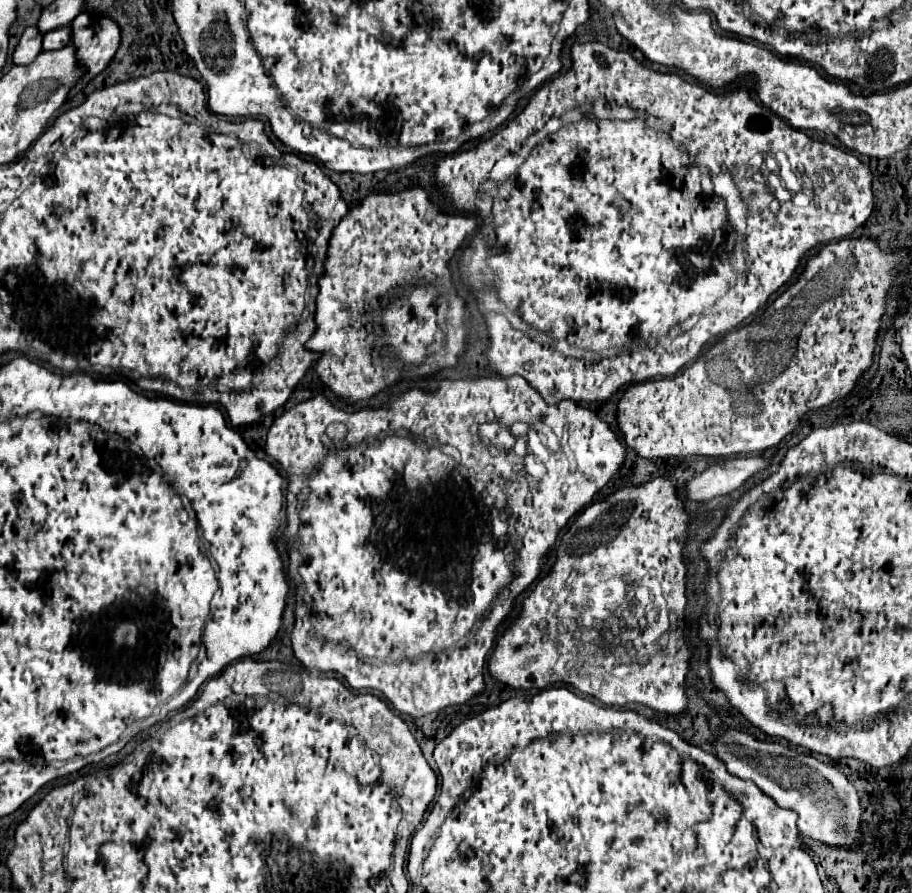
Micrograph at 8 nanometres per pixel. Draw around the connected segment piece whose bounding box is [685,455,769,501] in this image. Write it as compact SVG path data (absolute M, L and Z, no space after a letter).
M759 455L731 459L723 465L711 465L707 471L689 481L685 493L693 501L707 501L717 495L729 495L741 489L747 479L751 479L759 471L765 471L767 467L769 461Z

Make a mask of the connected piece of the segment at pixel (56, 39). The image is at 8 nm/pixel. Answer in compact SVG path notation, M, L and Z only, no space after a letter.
M61 27L61 29L45 33L43 51L57 51L59 47L67 47L69 43L71 43L71 29L69 27Z

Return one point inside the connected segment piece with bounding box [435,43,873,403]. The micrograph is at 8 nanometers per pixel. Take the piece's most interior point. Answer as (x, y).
(609, 235)

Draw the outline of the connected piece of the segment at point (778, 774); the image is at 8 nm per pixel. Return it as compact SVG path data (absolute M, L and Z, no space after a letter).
M725 731L715 741L717 757L725 763L727 771L739 779L753 781L765 795L779 807L791 809L799 815L799 833L833 849L859 851L863 843L861 831L861 801L857 789L833 765L817 761L811 755L801 755L779 743L757 741L755 737L739 731Z

